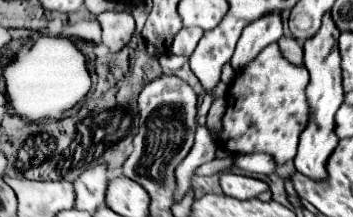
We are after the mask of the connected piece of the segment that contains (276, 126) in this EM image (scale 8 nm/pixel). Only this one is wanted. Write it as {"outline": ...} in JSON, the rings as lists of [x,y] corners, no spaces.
{"outline":[[[276,43],[264,47],[230,85],[224,127],[218,135],[222,145],[232,153],[266,153],[276,165],[294,159],[298,135],[306,125],[306,85],[308,71],[304,65],[286,61]]]}

